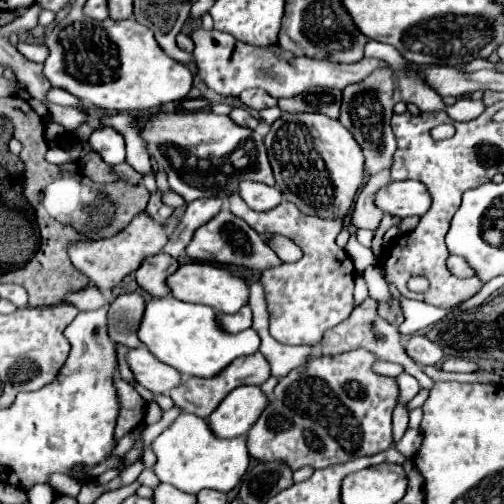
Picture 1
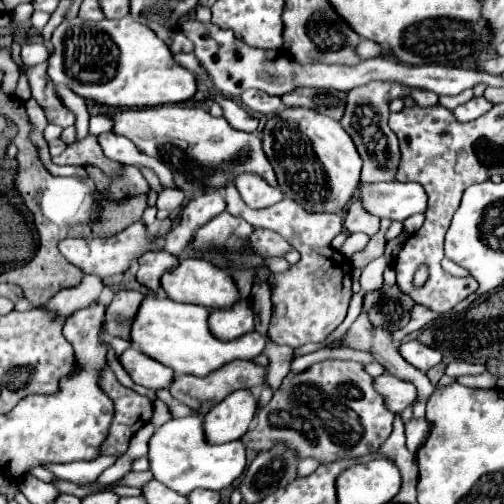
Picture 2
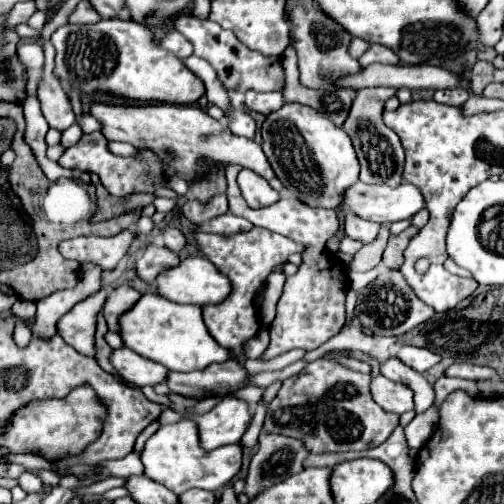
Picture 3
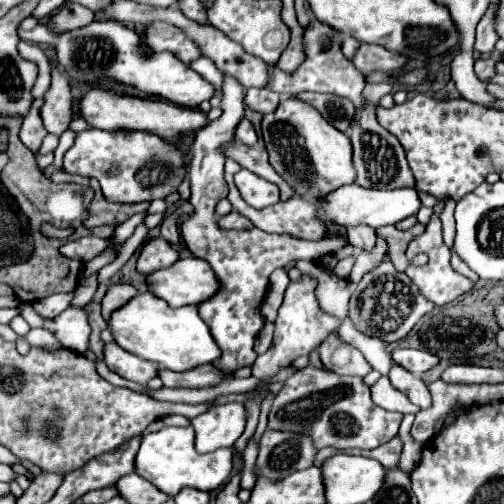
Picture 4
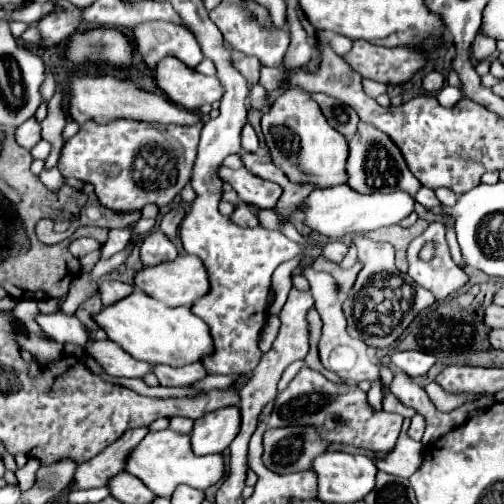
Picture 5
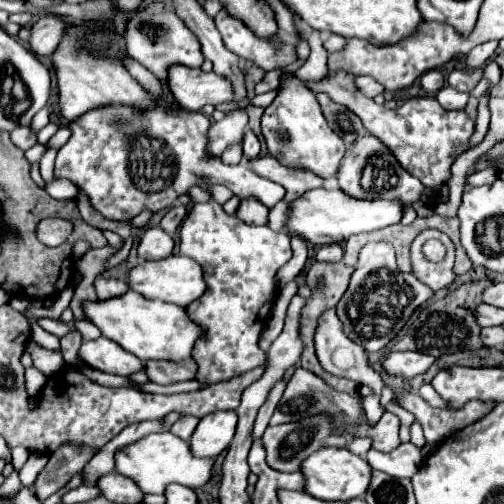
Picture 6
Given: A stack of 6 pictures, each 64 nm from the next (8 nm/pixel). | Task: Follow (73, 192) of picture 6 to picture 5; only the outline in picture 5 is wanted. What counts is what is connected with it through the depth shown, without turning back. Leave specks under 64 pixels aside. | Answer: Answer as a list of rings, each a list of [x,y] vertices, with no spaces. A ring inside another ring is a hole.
[[[52,168],[50,172],[42,172],[42,174],[40,174],[40,180],[42,180],[42,184],[44,184],[50,192],[60,192],[60,188],[66,186],[64,176],[62,176],[56,168]]]

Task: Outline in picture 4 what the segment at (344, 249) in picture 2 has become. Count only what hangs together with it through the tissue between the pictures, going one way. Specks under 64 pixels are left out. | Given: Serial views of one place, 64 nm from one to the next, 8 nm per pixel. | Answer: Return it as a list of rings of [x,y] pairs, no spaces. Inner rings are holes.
[[[224,76],[222,84],[222,116],[218,120],[208,120],[204,128],[196,134],[196,142],[192,146],[192,162],[190,162],[190,184],[192,184],[192,196],[190,204],[194,206],[194,214],[182,222],[182,240],[186,248],[206,260],[218,282],[220,292],[216,296],[204,300],[204,304],[198,306],[200,318],[208,324],[210,332],[214,332],[214,340],[218,348],[222,350],[222,356],[214,360],[212,364],[220,368],[222,372],[234,372],[244,366],[252,366],[256,360],[254,340],[258,332],[264,326],[264,316],[260,312],[262,300],[268,290],[268,278],[276,268],[288,266],[296,260],[308,260],[316,262],[324,254],[331,254],[349,244],[348,240],[341,236],[332,236],[310,242],[310,240],[298,240],[288,234],[268,234],[260,228],[252,230],[224,230],[218,226],[216,216],[216,204],[218,200],[228,192],[228,186],[224,182],[224,162],[226,156],[220,152],[220,144],[226,144],[228,140],[236,140],[236,124],[244,118],[244,86],[240,82],[232,80],[232,76]]]

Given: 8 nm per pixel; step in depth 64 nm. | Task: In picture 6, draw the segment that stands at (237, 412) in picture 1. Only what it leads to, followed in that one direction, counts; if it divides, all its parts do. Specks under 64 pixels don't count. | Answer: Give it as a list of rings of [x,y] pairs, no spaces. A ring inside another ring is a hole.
[[[214,412],[200,420],[190,438],[190,450],[198,458],[218,456],[232,440],[236,428],[236,412]]]

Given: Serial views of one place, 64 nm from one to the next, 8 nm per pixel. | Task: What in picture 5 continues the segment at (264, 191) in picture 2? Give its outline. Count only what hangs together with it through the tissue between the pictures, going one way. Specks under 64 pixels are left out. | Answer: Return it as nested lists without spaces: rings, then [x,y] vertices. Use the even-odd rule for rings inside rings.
[[[220,166],[218,176],[220,176],[222,182],[232,184],[232,188],[236,190],[236,194],[240,196],[242,202],[254,204],[254,206],[264,208],[264,210],[274,208],[280,194],[282,194],[282,188],[278,184],[264,180],[264,178],[248,172],[246,168],[232,170],[232,168]]]

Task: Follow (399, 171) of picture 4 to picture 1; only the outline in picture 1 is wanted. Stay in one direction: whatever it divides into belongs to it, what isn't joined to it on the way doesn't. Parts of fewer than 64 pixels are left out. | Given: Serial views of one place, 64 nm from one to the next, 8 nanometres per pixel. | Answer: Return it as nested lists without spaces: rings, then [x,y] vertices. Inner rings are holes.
[[[368,40],[364,46],[364,56],[378,58],[378,60],[384,60],[390,64],[388,70],[378,70],[378,72],[370,74],[366,80],[362,80],[360,84],[346,86],[342,92],[340,124],[344,128],[348,128],[350,134],[354,136],[354,140],[360,144],[364,158],[366,158],[366,166],[364,166],[366,176],[374,176],[376,172],[392,168],[392,160],[394,160],[394,152],[396,152],[396,138],[390,128],[390,118],[392,118],[392,106],[396,102],[406,102],[406,104],[414,102],[424,112],[444,110],[444,112],[448,112],[448,116],[452,120],[458,120],[458,122],[474,120],[476,116],[480,116],[486,110],[482,100],[466,100],[466,102],[456,102],[454,106],[444,106],[442,98],[436,94],[436,90],[426,86],[418,78],[418,74],[410,68],[410,64],[390,44]]]

